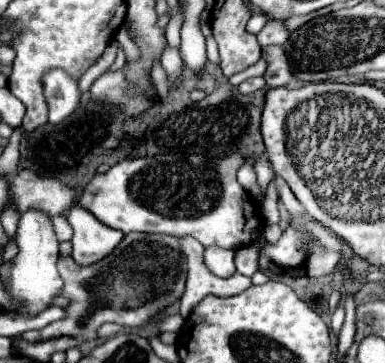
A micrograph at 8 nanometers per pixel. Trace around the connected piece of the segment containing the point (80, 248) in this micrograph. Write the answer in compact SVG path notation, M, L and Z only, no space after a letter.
M73 206L73 210L67 212L67 220L73 228L73 260L79 266L91 266L107 258L123 238L123 232L103 226L81 206Z

